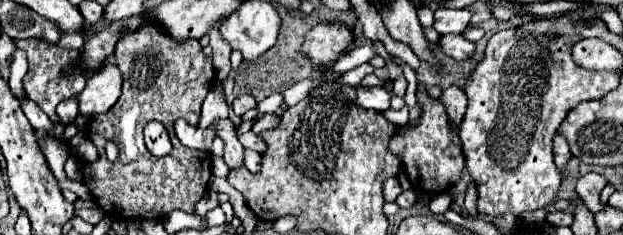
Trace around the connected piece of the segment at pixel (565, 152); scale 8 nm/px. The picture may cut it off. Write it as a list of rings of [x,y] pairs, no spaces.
[[[556,131],[556,135],[554,135],[554,161],[556,161],[558,169],[562,169],[570,157],[572,157],[572,153],[570,153],[570,147],[566,143],[566,137]]]

